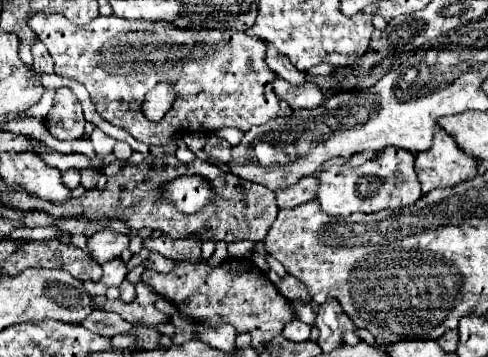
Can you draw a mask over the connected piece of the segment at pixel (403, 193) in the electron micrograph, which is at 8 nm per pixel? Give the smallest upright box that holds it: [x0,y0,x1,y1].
[318,146,420,218]

